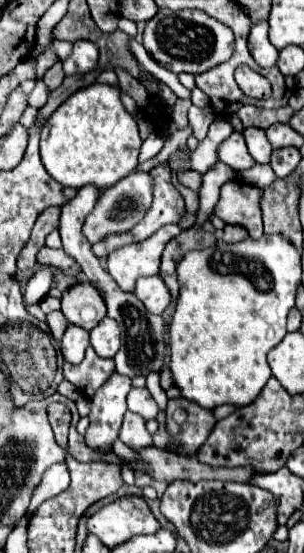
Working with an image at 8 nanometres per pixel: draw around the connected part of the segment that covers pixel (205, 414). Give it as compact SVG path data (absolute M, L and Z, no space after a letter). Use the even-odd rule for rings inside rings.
M183 397L169 401L167 427L169 427L169 433L173 433L173 437L177 439L179 453L183 453L183 455L193 455L207 441L215 423L217 423L217 419L213 415L213 409L205 409ZM175 401L177 401L177 407L181 407L187 413L187 419L183 423L177 423L173 419Z

